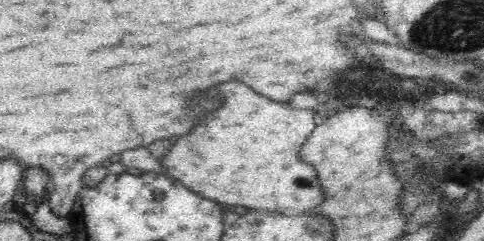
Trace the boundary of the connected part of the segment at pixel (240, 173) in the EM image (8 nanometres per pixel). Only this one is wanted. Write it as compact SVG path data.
M227 82L219 86L219 92L221 96L225 96L225 104L205 116L189 136L177 140L177 146L171 148L169 156L163 162L169 174L183 182L189 190L195 190L205 198L221 204L247 206L269 212L305 212L317 208L325 200L317 169L299 158L301 146L307 142L317 126L313 110L299 110L289 104L269 100L267 96L263 98L263 94L257 94L251 86L245 86L243 82Z

